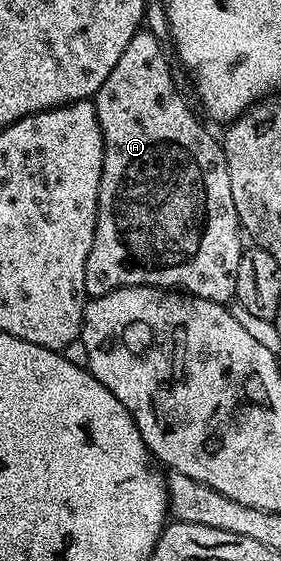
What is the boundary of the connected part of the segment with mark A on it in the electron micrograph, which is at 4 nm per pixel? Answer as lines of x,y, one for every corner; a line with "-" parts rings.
139,30
125,45
113,73
105,77
105,85
93,97
103,134
103,168
97,229
89,261
85,261
85,289
96,299
122,287
165,287
227,305
235,299
237,265
245,239
233,205
233,189
229,189
223,144
203,128
204,120
191,112
183,100
184,92
174,84
172,64
167,64
158,37
147,30

